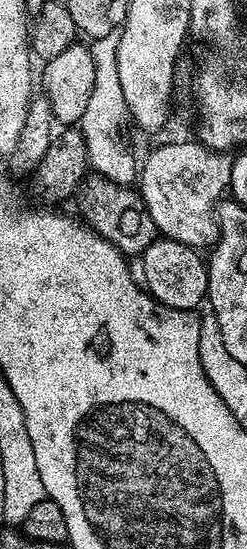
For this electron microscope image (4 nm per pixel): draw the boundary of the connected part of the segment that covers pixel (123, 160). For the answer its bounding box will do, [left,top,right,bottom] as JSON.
[79,31,139,186]

